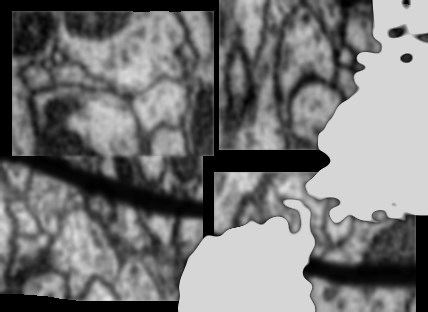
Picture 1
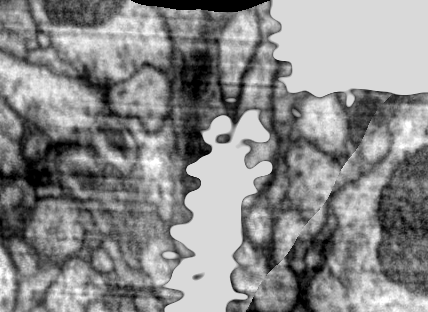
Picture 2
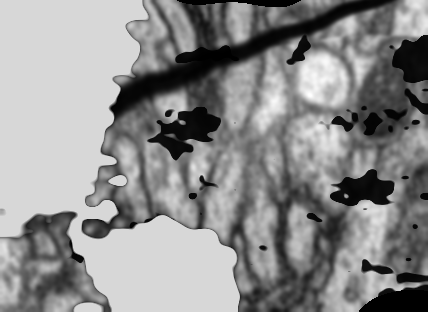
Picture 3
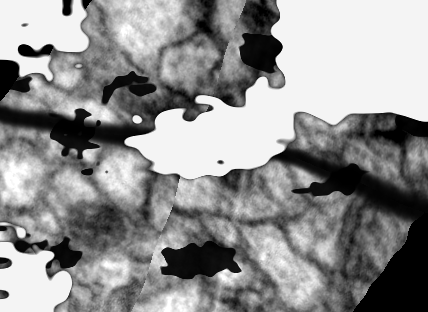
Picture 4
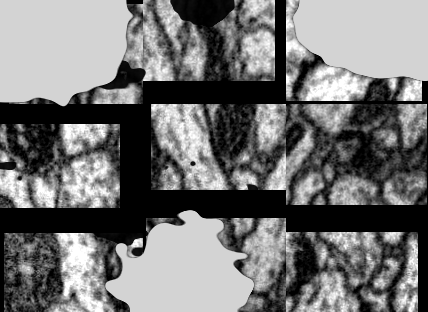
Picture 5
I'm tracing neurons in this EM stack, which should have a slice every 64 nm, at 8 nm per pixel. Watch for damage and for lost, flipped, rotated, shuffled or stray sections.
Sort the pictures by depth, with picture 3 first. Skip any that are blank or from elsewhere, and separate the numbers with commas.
3, 1, 5, 4, 2

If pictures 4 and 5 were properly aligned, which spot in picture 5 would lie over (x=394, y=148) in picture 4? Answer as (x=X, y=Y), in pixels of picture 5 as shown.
(x=357, y=311)

